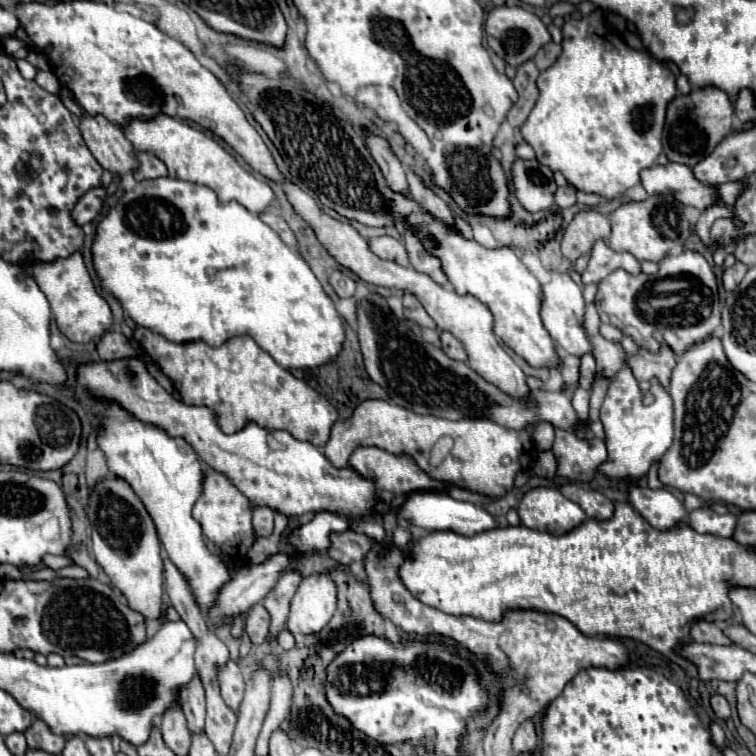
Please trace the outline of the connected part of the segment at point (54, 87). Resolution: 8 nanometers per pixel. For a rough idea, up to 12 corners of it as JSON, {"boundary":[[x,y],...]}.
{"boundary":[[36,71],[36,83],[50,93],[60,91],[52,71]]}

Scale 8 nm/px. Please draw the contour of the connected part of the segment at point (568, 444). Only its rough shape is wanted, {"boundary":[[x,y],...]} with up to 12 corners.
{"boundary":[[558,429],[558,475],[592,481],[604,441]]}

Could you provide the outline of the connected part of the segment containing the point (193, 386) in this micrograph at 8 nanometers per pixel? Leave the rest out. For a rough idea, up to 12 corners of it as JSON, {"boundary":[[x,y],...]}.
{"boundary":[[134,337],[224,433],[248,421],[318,449],[334,405],[252,337]]}

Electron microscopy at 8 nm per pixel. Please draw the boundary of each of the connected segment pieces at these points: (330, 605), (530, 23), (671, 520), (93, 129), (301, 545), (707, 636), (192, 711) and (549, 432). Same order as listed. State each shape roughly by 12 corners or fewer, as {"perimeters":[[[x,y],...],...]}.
{"perimeters":[[[308,575],[290,601],[288,629],[320,633],[336,611],[336,583]],[[502,5],[486,39],[512,67],[532,59],[550,33],[540,17]],[[628,485],[628,503],[656,529],[684,519],[668,489]],[[82,115],[80,133],[112,175],[138,167],[124,131],[102,115]],[[316,513],[292,533],[300,555],[326,551],[330,533],[350,529],[350,517]],[[698,621],[690,631],[692,641],[710,645],[732,645],[712,623]],[[194,675],[180,699],[188,729],[204,729],[204,685]],[[540,423],[532,431],[532,443],[548,451],[554,441],[554,427]]]}

